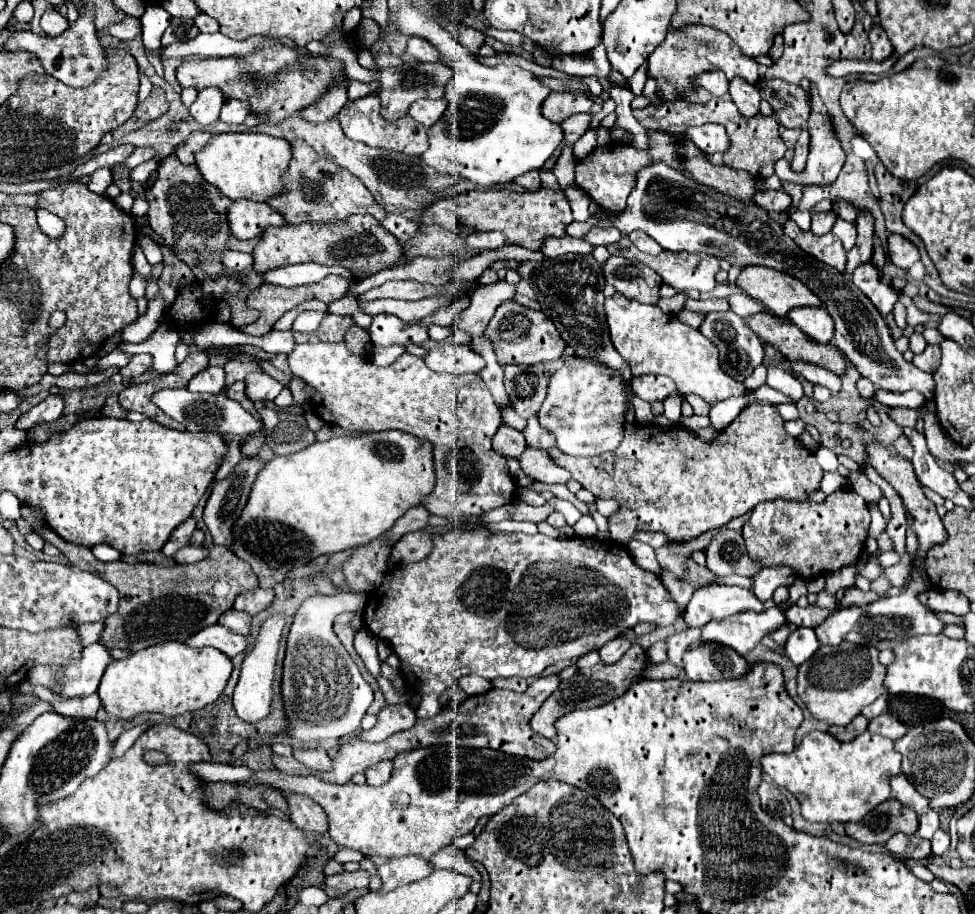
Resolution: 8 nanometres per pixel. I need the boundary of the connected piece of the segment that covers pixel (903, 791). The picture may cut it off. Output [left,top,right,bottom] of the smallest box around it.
[890,772,928,814]

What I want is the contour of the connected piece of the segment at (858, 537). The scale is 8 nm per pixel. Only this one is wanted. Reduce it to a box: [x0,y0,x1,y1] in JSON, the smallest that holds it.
[742,488,870,580]

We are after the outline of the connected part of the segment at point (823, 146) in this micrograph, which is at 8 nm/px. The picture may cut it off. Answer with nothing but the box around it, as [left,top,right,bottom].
[774,86,844,184]

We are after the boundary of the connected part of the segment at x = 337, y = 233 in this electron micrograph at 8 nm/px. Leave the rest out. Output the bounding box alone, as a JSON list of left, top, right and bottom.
[254,214,402,274]

